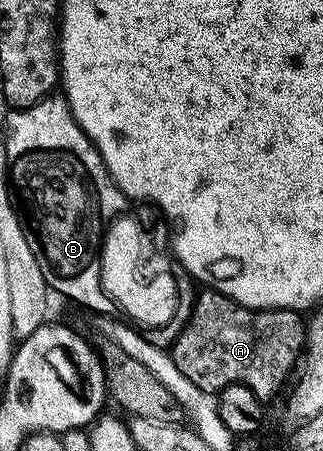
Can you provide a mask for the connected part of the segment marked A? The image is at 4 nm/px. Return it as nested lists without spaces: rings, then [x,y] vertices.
[[[202,288],[196,294],[190,318],[179,331],[171,346],[175,367],[203,392],[214,395],[229,385],[245,385],[255,396],[268,399],[281,389],[285,376],[298,364],[305,343],[302,314],[295,309],[252,309],[232,301],[216,289]]]

